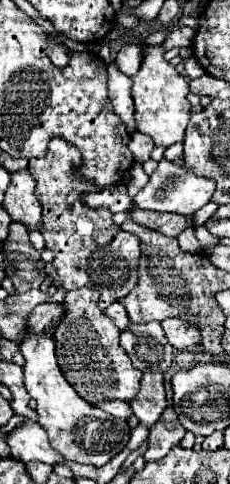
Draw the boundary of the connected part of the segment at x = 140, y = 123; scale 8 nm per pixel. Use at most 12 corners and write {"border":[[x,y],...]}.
{"border":[[159,45],[133,75],[137,129],[159,147],[185,139],[189,85]]}

